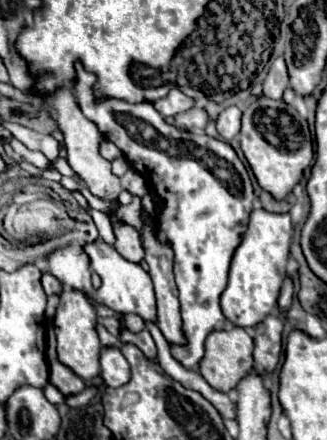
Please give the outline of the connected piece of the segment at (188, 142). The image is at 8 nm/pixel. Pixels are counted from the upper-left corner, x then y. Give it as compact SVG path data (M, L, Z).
M77 64L77 78L79 80L75 84L75 96L85 118L99 128L103 138L111 140L123 152L123 156L131 162L131 168L139 170L147 178L155 196L161 198L161 216L157 220L157 226L161 226L161 242L169 242L175 250L175 282L181 300L183 334L187 338L185 346L171 346L171 354L185 368L195 370L197 362L201 360L201 354L205 352L203 344L207 334L213 330L227 330L231 326L219 308L219 296L227 286L233 250L237 248L237 242L241 242L241 230L245 230L245 222L249 222L249 210L255 198L247 168L227 142L211 138L207 134L191 134L177 130L173 124L165 122L165 118L155 110L151 102L131 104L115 98L95 100L93 84L97 78L95 74L85 72L81 64Z

